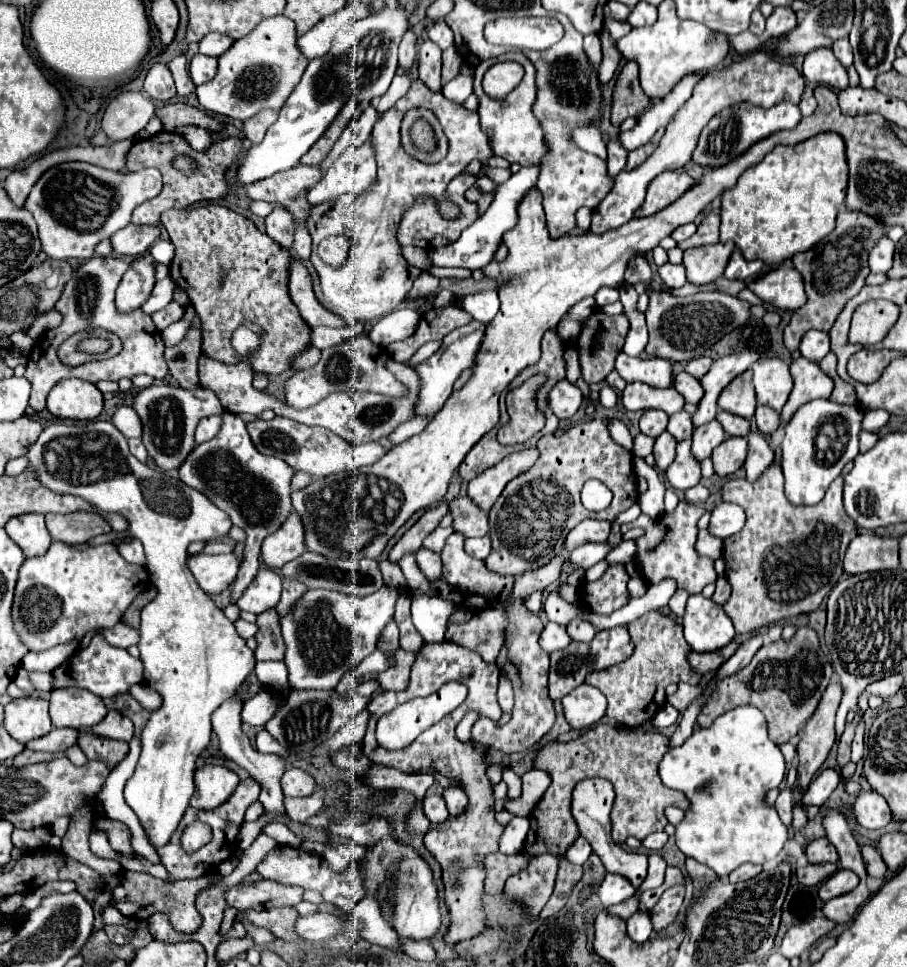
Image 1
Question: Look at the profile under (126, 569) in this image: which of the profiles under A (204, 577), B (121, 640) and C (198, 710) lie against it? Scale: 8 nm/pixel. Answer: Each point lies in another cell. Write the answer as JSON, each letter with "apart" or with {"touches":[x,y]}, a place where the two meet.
{"A":"apart","B":{"touches":[113,626]},"C":{"touches":[149,573]}}

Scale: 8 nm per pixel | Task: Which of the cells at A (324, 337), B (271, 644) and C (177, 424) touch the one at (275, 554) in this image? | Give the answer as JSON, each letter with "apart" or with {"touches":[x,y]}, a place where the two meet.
{"A":"apart","B":"apart","C":"apart"}

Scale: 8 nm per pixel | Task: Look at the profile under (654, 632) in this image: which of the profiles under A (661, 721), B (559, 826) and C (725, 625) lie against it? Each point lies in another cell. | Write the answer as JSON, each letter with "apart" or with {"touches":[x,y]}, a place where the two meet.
{"A":{"touches":[655,714]},"B":{"touches":[638,730]},"C":{"touches":[685,638]}}

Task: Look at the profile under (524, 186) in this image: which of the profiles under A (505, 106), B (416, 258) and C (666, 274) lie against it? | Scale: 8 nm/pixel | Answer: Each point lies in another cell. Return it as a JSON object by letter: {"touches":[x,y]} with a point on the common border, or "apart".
{"A":{"touches":[530,165]},"B":{"touches":[429,258]},"C":"apart"}

